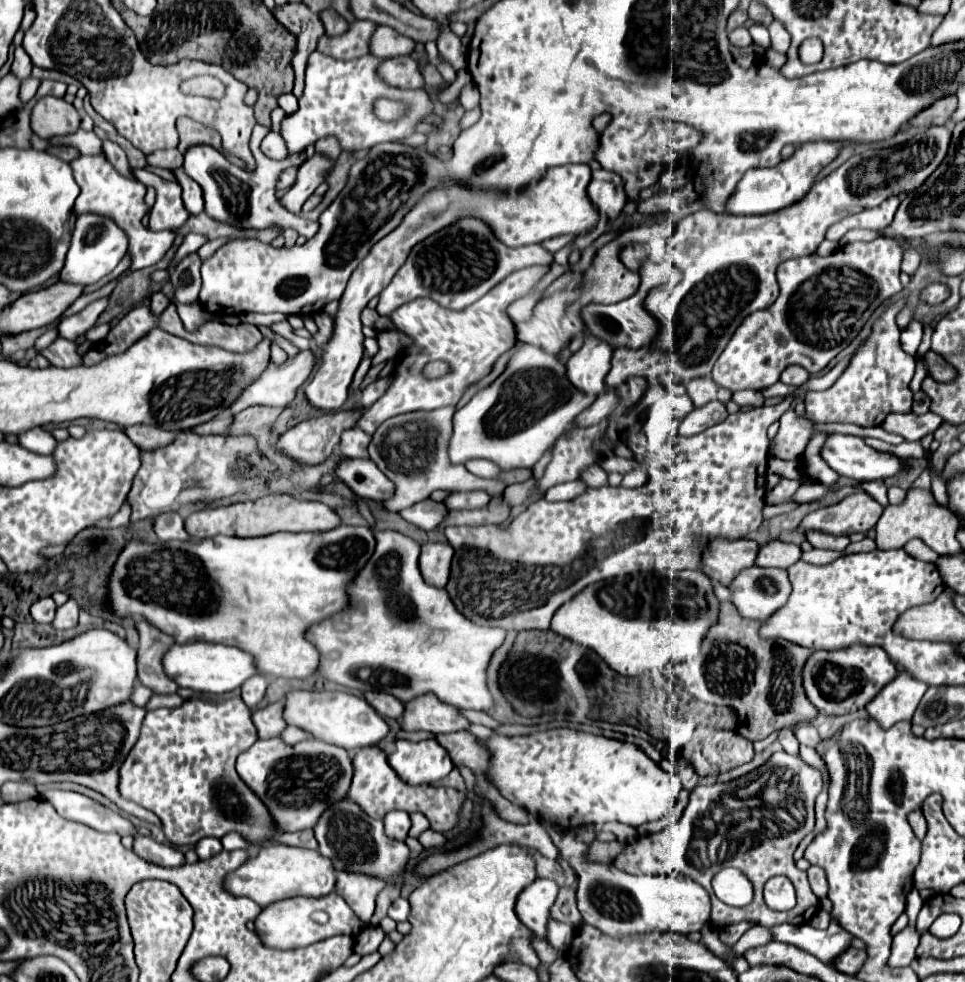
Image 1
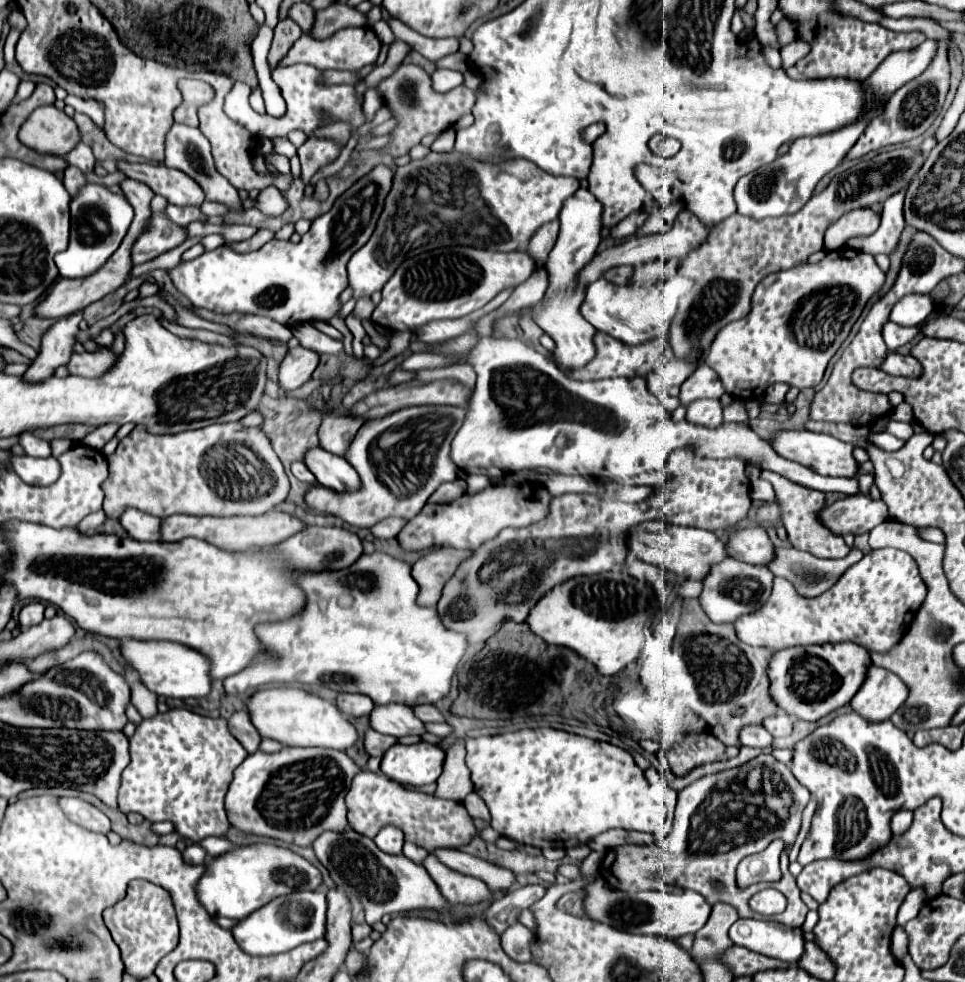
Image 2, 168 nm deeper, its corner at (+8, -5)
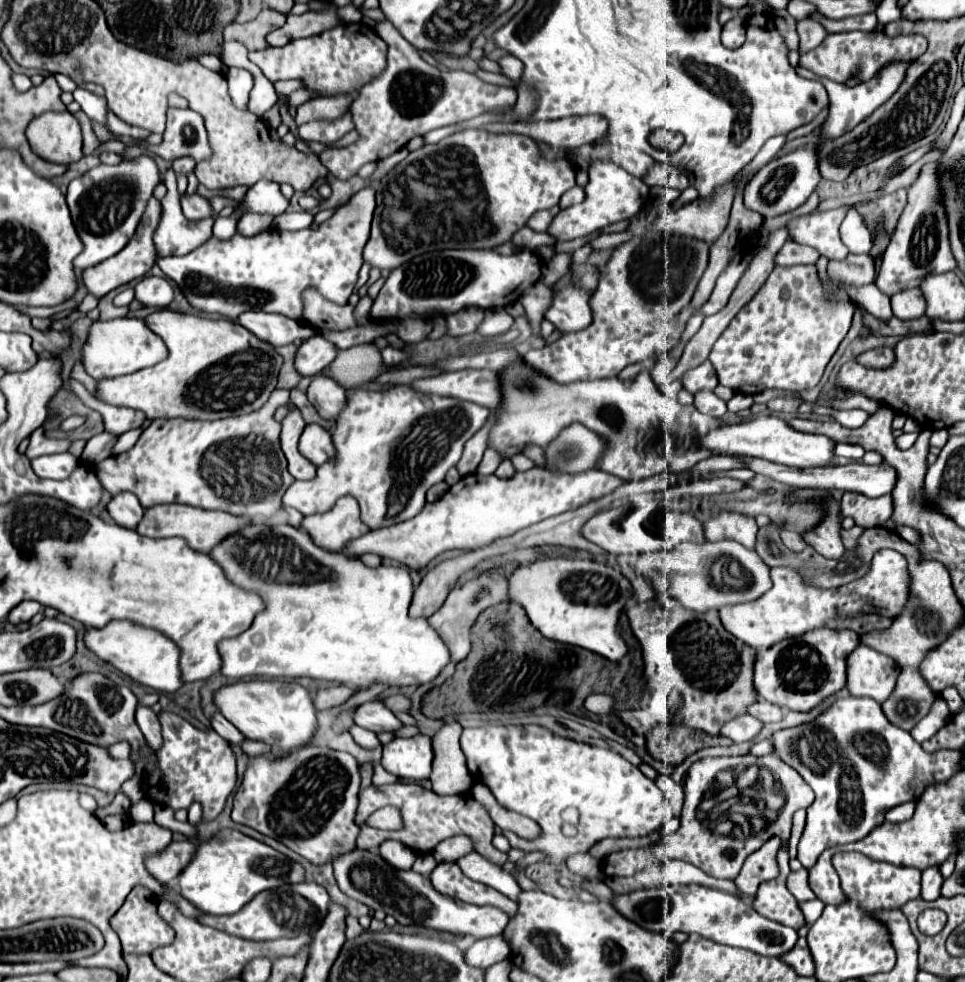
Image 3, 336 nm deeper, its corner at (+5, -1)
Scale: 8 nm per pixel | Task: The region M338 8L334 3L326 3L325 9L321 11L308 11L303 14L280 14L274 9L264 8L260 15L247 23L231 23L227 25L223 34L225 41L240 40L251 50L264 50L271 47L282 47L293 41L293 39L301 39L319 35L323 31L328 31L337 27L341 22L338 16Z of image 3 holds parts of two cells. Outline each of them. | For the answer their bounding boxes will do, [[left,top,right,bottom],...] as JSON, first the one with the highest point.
[[266,2,341,47],[223,8,287,50]]

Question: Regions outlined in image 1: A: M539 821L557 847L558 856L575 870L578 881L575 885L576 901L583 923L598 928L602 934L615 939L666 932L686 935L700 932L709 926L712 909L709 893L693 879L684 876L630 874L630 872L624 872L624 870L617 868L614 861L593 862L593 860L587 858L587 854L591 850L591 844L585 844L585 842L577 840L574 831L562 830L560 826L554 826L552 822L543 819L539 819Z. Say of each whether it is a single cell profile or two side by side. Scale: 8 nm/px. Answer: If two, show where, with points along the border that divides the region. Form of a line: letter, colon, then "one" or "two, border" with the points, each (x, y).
A: one

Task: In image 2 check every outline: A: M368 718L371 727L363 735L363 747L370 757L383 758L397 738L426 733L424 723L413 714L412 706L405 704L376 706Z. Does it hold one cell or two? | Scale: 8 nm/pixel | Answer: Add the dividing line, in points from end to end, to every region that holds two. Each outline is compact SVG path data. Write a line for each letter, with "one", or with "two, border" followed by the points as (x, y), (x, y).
A: two, border (369, 728), (383, 734), (396, 738)

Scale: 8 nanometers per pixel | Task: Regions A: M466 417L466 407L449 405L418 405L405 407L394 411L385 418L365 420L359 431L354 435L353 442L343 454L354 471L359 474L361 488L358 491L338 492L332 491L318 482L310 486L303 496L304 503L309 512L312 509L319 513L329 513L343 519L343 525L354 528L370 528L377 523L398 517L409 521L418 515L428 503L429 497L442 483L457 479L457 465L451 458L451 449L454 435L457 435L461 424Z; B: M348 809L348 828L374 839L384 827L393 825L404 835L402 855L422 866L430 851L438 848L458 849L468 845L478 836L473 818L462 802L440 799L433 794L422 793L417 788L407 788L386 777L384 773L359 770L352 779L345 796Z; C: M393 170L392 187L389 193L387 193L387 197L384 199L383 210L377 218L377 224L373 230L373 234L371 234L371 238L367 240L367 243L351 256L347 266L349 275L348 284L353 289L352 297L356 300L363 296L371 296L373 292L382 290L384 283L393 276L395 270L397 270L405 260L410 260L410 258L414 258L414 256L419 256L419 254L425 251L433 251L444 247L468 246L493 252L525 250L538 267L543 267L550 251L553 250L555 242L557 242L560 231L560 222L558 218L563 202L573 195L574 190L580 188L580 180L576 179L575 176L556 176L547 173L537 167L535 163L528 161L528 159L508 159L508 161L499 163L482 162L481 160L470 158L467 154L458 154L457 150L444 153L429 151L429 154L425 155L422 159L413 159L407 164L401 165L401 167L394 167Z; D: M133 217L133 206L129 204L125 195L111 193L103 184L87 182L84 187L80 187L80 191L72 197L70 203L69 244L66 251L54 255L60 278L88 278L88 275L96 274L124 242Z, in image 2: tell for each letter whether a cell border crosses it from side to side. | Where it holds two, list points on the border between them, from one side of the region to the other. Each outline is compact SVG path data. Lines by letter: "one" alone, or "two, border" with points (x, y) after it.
A: one
B: two, border (404, 842), (416, 843), (429, 852)
C: two, border (557, 219), (554, 218), (545, 222), (530, 237), (525, 249)
D: one

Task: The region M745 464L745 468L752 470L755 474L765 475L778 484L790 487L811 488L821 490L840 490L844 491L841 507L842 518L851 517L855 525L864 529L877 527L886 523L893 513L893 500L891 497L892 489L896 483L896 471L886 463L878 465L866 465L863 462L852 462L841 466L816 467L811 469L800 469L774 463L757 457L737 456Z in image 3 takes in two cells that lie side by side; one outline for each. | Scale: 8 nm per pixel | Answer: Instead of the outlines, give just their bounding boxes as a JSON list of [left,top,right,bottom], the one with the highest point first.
[[737,456,896,498],[839,492,893,529]]

